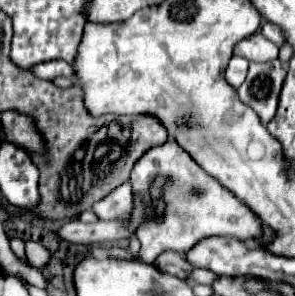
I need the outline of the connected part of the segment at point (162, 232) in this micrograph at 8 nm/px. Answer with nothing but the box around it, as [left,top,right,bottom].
[132,141,264,263]

